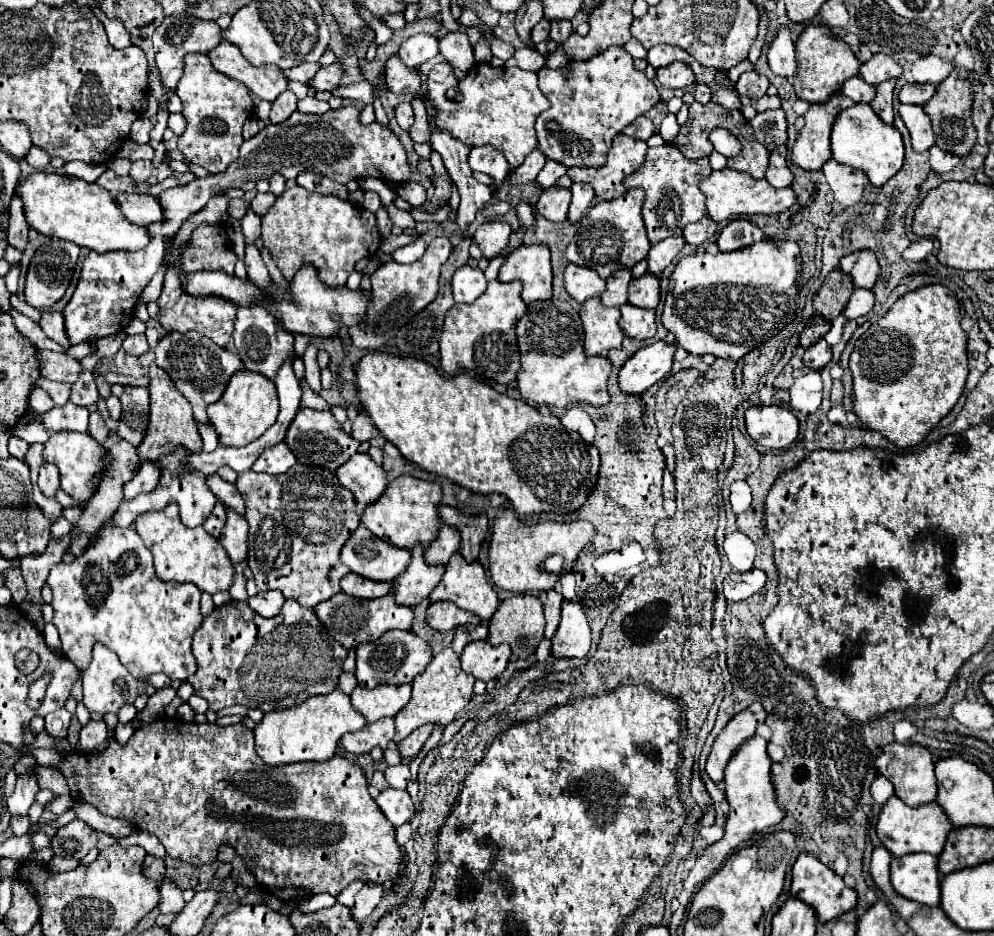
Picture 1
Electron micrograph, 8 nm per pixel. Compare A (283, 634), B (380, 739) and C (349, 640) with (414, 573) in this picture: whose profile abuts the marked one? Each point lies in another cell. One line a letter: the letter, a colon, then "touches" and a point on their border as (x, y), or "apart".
A: apart
B: apart
C: touches (400, 603)

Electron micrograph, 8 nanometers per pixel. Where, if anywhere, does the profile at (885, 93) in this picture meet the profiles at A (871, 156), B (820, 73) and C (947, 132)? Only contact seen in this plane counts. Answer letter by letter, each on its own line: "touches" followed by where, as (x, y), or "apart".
A: touches (879, 115)
B: apart
C: apart

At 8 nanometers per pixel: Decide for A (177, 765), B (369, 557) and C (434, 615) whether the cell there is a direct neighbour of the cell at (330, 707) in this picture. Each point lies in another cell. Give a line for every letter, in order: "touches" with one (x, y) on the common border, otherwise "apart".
A: touches (283, 763)
B: apart
C: apart

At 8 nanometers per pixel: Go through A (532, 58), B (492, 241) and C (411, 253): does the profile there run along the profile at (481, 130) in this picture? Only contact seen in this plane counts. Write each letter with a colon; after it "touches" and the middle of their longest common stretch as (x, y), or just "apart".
A: touches (523, 69)
B: apart
C: apart

